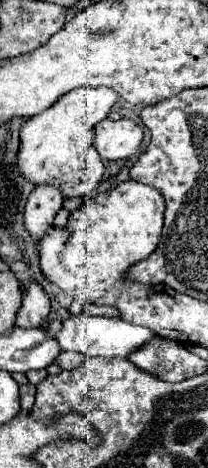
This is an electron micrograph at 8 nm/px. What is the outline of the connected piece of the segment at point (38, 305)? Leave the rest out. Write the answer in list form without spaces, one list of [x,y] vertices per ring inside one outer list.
[[[32,280],[30,284],[22,284],[24,298],[22,298],[22,308],[18,310],[16,316],[16,326],[18,328],[42,328],[48,320],[50,314],[50,298],[42,290],[42,286]]]

